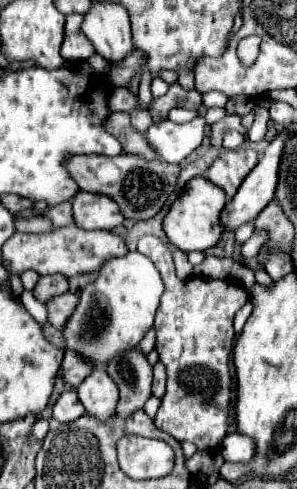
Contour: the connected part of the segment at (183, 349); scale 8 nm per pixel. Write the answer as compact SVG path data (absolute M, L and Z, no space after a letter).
M143 236L137 250L157 266L165 282L161 306L155 316L155 350L167 368L167 392L155 416L155 426L179 442L193 442L199 452L215 452L227 436L233 406L233 318L249 300L249 294L233 280L177 278L171 250L157 236Z

